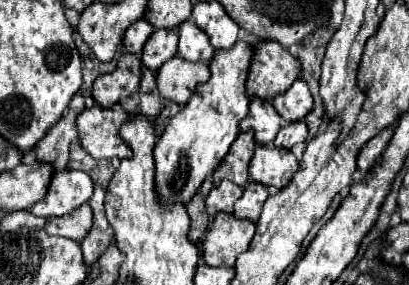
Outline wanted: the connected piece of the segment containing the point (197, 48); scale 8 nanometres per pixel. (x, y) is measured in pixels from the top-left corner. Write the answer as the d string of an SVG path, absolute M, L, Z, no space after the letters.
M191 19L185 21L183 25L179 25L179 57L173 57L159 67L159 73L157 73L159 93L165 99L171 99L179 105L185 105L191 99L191 95L195 93L197 85L201 85L203 81L209 79L209 65L207 63L211 61L213 55L215 55L215 49L211 47L209 37Z

